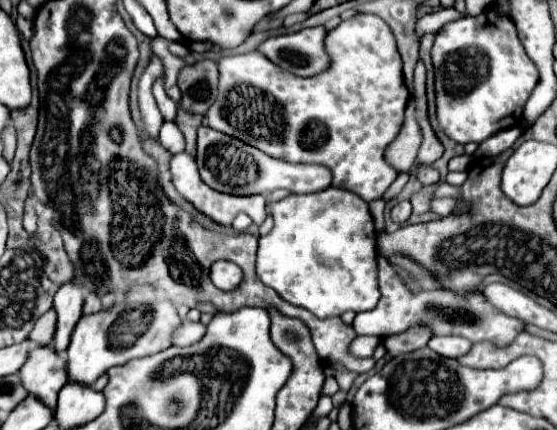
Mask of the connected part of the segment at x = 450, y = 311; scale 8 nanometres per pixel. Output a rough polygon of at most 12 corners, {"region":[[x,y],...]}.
{"region":[[378,255],[380,301],[356,313],[358,335],[414,325],[508,347],[526,323],[482,291],[412,293]]}

